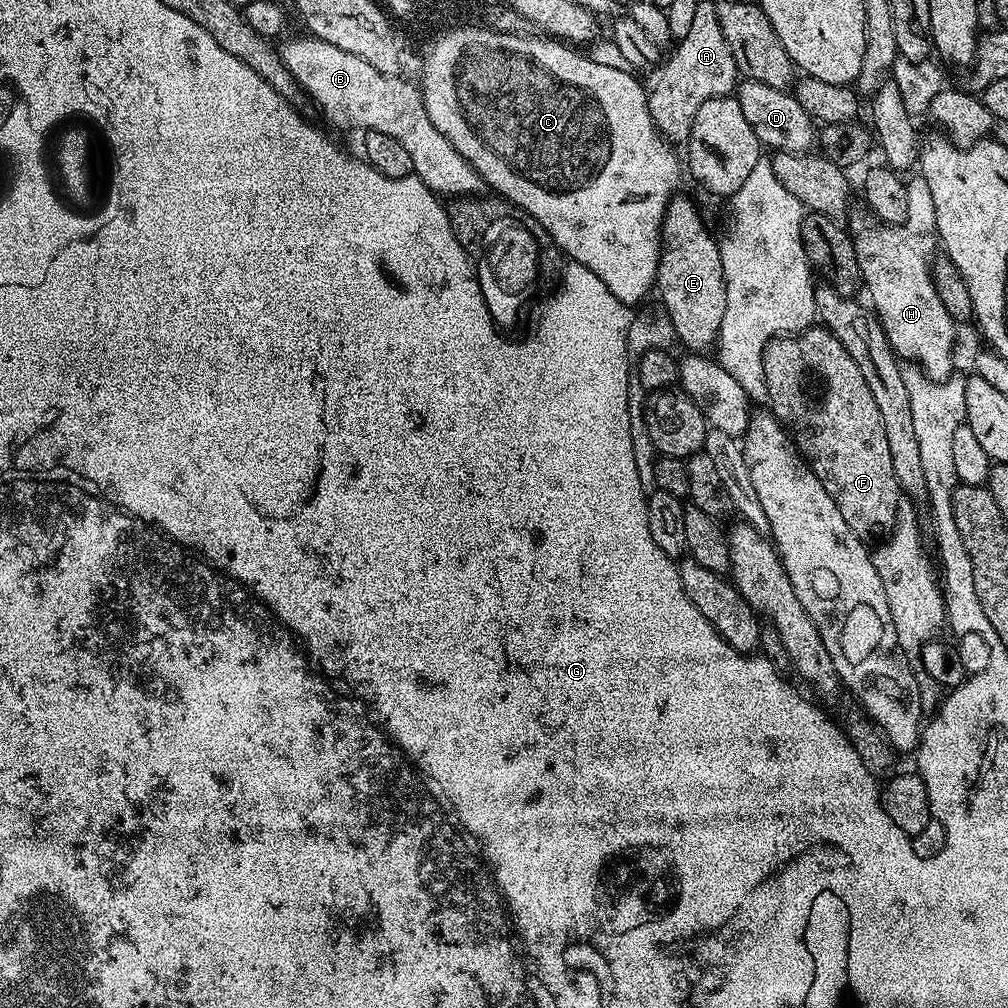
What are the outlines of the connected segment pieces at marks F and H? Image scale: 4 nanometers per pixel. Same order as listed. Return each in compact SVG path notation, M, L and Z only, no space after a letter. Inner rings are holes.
M813 326L799 335L773 338L764 348L764 384L768 388L767 403L772 415L794 437L800 455L812 465L818 482L826 486L826 494L830 494L838 510L842 510L846 526L861 538L868 538L871 532L891 533L902 493L898 478L894 478L890 446L886 442L886 430L882 430L882 414L878 414L878 405L870 395L866 378L862 378L862 370L858 370L854 358L846 354L846 346L823 326Z
M869 219L858 221L851 237L858 254L863 287L866 292L868 288L872 299L871 311L884 327L886 338L901 361L911 362L929 380L947 380L954 372L952 347L956 344L958 324L946 310L942 298L938 298L932 281L938 237L932 230L923 236L920 232L907 232L904 226Z

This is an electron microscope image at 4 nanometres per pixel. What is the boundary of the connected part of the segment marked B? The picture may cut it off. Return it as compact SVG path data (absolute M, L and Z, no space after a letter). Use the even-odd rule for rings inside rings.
M307 39L288 40L279 45L278 51L300 91L320 107L321 114L334 127L361 128L364 134L381 131L396 138L410 154L413 173L441 198L472 198L479 193L476 191L482 188L480 175L447 138L438 134L438 126L426 114L423 91L417 85L415 88L410 81L400 80L399 75L382 74L362 57L346 54L346 50L338 50L338 46L330 46L325 40Z

